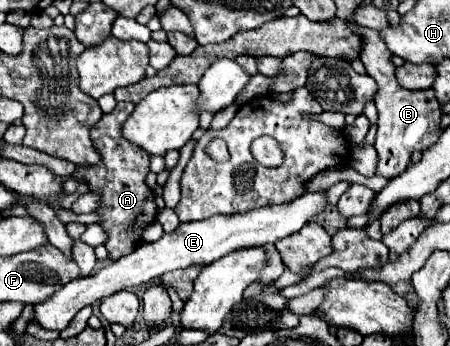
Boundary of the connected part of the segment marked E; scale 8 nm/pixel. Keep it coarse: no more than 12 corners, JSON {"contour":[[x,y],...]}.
{"contour":[[325,192],[181,222],[35,306],[63,330],[105,296],[299,232]]}

